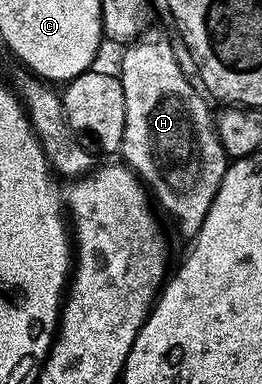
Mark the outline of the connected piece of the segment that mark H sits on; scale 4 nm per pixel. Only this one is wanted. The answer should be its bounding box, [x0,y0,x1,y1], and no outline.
[118,31,230,238]

